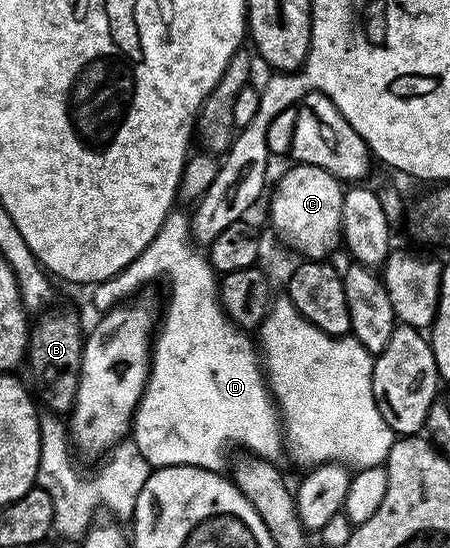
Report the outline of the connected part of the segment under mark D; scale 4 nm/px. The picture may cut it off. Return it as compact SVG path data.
M172 211L168 213L167 218L165 219L165 223L161 223L161 227L157 231L157 235L154 239L149 243L149 247L145 247L145 251L141 251L141 255L137 255L137 259L133 259L133 263L129 263L126 267L123 268L121 272L119 272L117 275L113 275L108 281L100 281L98 284L94 286L90 290L91 293L91 301L93 304L96 305L97 308L99 308L99 311L106 311L108 309L114 309L116 305L120 304L124 299L130 298L132 295L130 293L135 293L138 291L139 288L142 287L142 285L147 285L150 283L150 281L155 281L158 279L158 277L167 276L167 285L169 288L171 288L171 294L167 297L167 310L164 311L164 313L161 313L161 320L158 322L157 325L157 332L153 338L153 348L151 350L151 370L149 371L149 375L147 376L147 386L145 387L145 391L143 392L143 397L141 400L139 400L138 407L135 408L135 420L133 422L133 440L135 441L137 447L140 448L141 454L145 457L145 459L148 461L148 463L152 467L162 467L165 465L196 465L197 467L201 467L202 469L214 469L216 471L222 470L224 468L223 465L223 449L227 449L230 447L230 445L244 445L242 448L246 450L246 452L253 453L257 457L266 457L268 459L275 459L278 458L278 453L282 454L285 449L285 438L283 435L283 431L281 428L281 418L279 416L278 408L271 396L271 390L267 388L267 379L265 376L265 370L261 364L261 357L260 354L257 352L257 345L254 340L251 341L246 332L244 330L240 329L238 325L235 325L231 322L230 319L227 317L227 312L223 309L223 304L219 302L219 281L217 280L217 274L214 269L214 267L211 266L211 262L209 260L208 254L206 252L201 251L200 246L195 243L195 241L192 240L191 237L191 223L188 217L188 214L185 212L178 213L178 211Z

